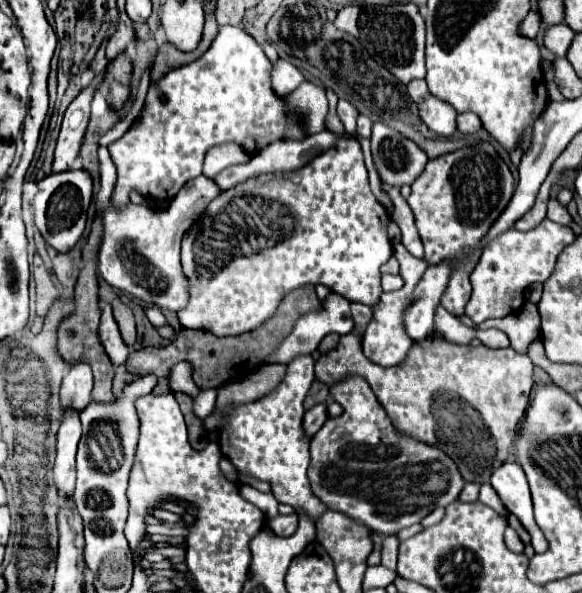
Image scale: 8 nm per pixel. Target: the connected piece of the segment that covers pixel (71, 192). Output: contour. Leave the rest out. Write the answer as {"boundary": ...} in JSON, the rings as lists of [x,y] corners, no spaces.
{"boundary":[[[86,169],[50,173],[42,181],[38,181],[38,193],[34,197],[34,209],[36,209],[34,223],[42,233],[42,237],[60,253],[70,251],[82,237],[90,199],[92,199],[92,175]]]}

